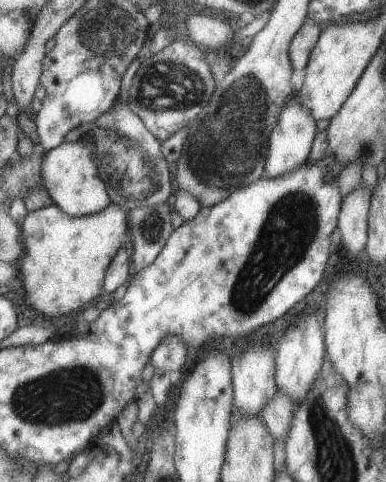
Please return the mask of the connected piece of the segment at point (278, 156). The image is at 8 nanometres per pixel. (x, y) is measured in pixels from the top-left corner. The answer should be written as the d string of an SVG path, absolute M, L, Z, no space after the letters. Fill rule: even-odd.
M294 93L283 106L275 127L271 130L267 142L267 155L264 163L264 176L278 178L289 172L295 171L307 162L307 158L315 139L316 122L300 106L296 93Z

